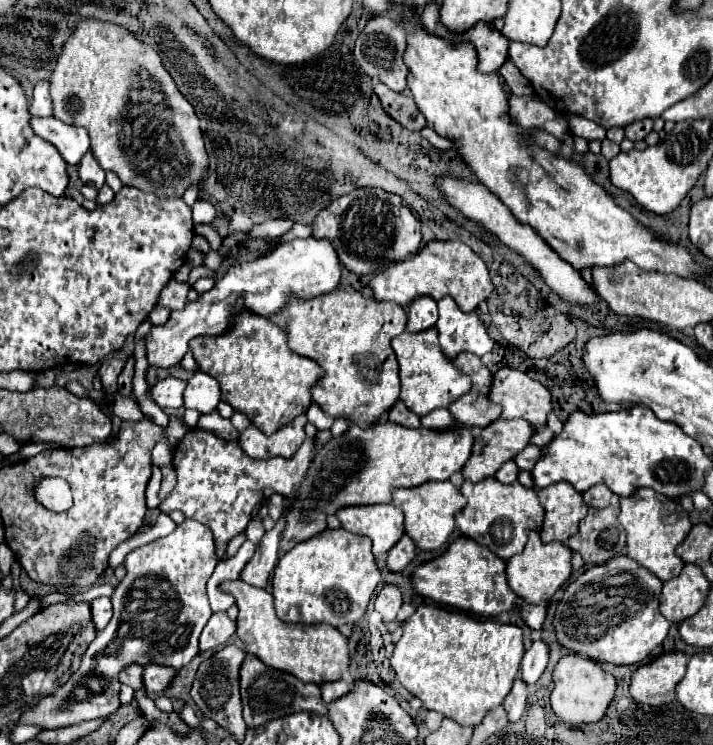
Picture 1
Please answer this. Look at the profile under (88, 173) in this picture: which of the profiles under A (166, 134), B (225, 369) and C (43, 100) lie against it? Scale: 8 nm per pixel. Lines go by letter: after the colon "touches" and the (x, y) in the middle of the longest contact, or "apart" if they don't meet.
A: touches (97, 161)
B: apart
C: apart

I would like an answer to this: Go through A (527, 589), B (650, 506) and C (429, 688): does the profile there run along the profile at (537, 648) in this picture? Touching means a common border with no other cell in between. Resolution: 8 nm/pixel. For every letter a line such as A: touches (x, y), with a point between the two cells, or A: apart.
A: apart
B: apart
C: touches (521, 663)

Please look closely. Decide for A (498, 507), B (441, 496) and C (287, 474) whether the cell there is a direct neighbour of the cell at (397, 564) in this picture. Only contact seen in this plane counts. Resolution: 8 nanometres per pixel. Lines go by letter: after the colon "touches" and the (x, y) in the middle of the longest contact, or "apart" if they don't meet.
A: apart
B: touches (411, 540)
C: apart

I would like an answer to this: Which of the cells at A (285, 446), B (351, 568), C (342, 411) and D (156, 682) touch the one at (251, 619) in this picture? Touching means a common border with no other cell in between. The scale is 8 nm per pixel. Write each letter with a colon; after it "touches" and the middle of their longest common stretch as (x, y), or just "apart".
A: apart
B: touches (292, 622)
C: apart
D: apart

